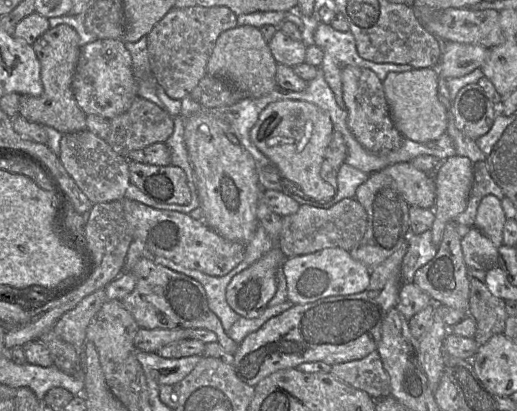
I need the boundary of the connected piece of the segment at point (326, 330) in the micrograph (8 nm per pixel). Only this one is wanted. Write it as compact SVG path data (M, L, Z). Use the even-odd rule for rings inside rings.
M408 243L371 271L366 290L357 294L331 296L313 303L293 305L268 320L259 330L247 335L234 354L234 369L240 380L250 386L279 370L302 363L324 362L330 366L365 358L377 351L382 323L399 301L402 262Z

